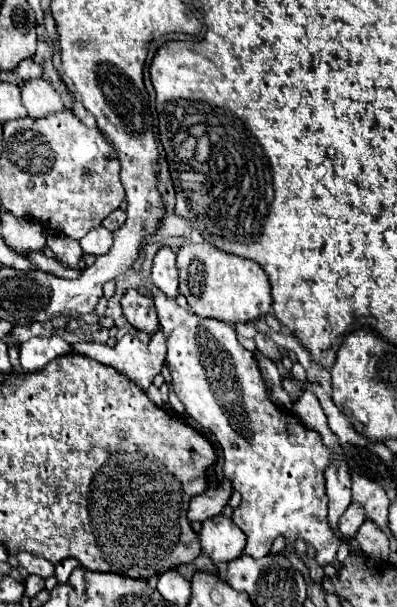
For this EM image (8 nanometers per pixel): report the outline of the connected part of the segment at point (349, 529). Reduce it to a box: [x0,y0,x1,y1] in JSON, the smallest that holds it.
[339,504,367,538]

